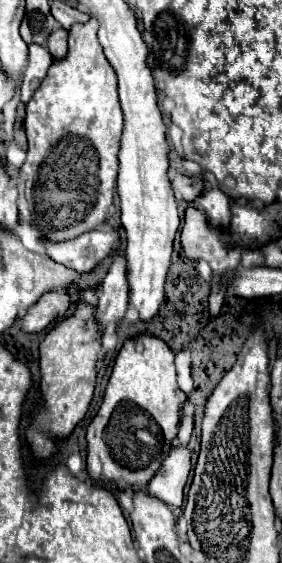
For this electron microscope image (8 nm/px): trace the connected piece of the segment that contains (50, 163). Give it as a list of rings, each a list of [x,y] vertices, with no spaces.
[[[90,18],[88,22],[74,24],[70,28],[68,56],[64,60],[56,60],[50,66],[40,88],[26,104],[24,128],[28,134],[28,152],[26,162],[22,164],[22,172],[26,174],[24,194],[30,212],[34,212],[34,226],[50,240],[68,240],[80,232],[98,228],[104,222],[106,210],[112,206],[112,196],[116,192],[118,152],[124,118],[116,96],[116,72],[108,64],[102,46],[96,40],[96,26],[98,20]]]

